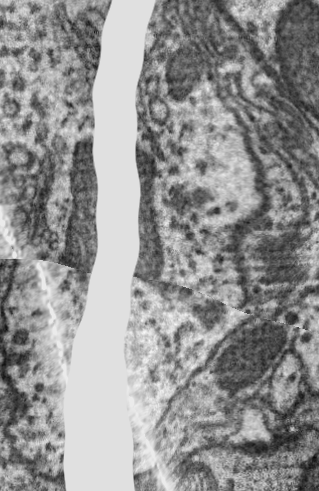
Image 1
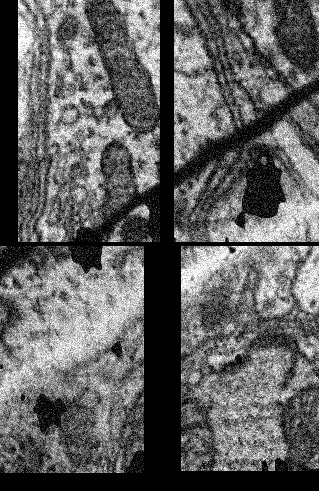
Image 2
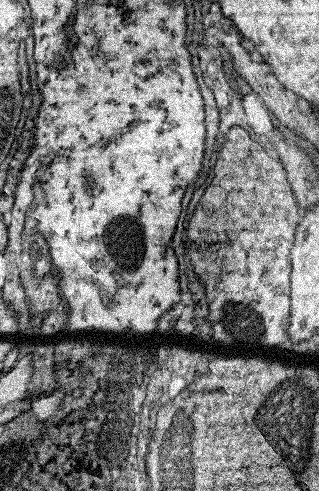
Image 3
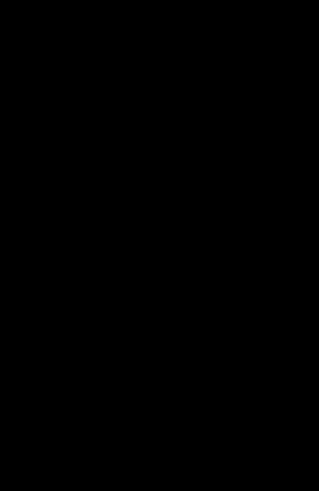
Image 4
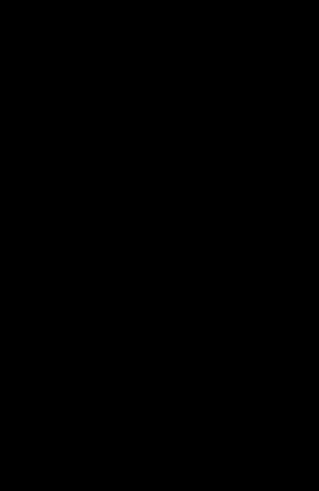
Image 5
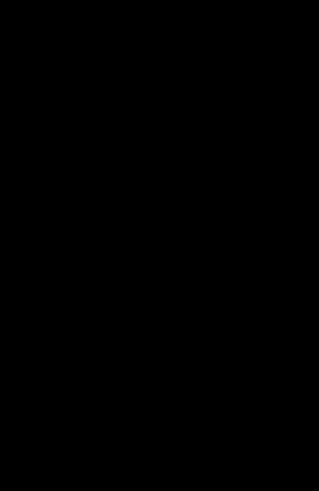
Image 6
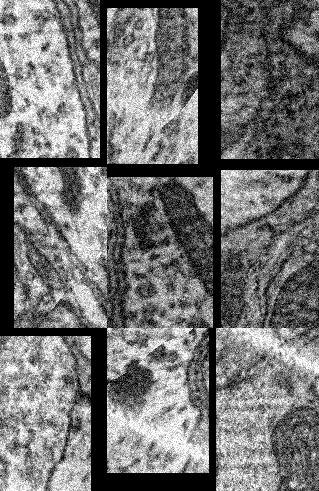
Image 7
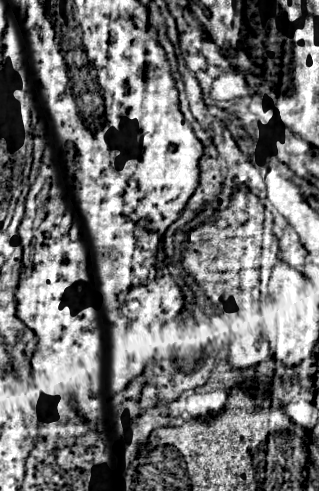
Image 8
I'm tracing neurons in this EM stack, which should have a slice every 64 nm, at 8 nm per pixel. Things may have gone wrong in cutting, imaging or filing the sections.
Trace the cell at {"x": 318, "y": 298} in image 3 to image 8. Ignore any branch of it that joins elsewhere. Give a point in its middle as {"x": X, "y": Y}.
{"x": 294, "y": 325}

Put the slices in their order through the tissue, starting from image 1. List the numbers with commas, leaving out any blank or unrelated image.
1, 8, 2, 7, 3

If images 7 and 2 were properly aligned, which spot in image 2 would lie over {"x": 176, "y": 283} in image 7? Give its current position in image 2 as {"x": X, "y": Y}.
{"x": 97, "y": 109}

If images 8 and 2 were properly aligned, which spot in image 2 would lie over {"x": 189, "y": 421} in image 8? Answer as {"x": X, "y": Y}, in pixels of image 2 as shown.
{"x": 213, "y": 383}

